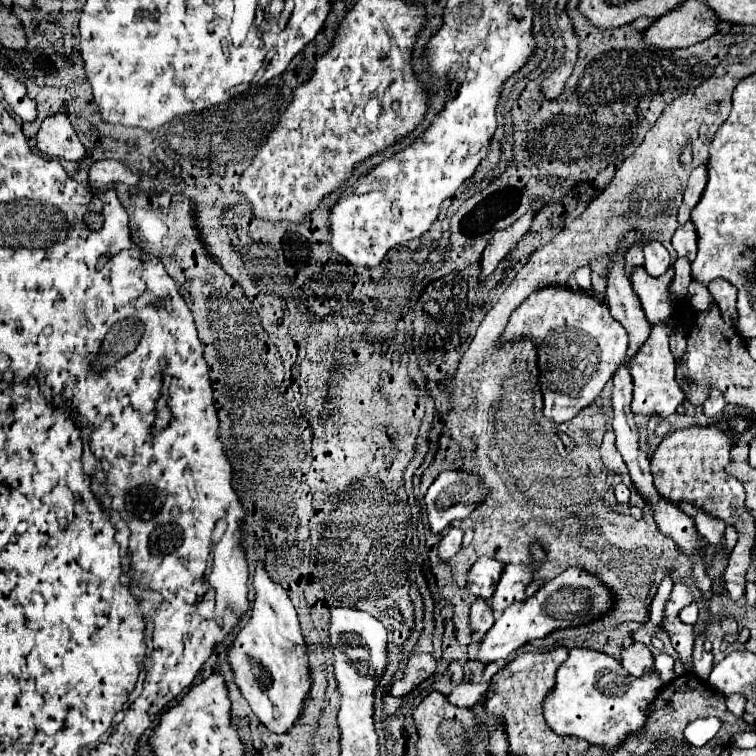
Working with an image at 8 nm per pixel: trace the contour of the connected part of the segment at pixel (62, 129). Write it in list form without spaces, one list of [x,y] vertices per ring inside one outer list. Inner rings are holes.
[[[55,114],[43,120],[37,134],[37,148],[51,158],[63,160],[83,160],[87,156],[85,146],[65,114]]]

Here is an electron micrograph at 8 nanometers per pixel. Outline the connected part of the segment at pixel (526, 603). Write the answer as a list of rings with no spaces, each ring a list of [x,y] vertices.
[[[571,566],[565,572],[561,572],[557,578],[545,582],[531,598],[525,598],[521,602],[511,604],[501,618],[491,626],[491,630],[485,634],[481,648],[479,648],[479,658],[483,664],[495,662],[499,658],[507,658],[511,652],[515,652],[517,648],[533,642],[533,640],[543,640],[547,638],[551,632],[555,630],[563,630],[563,628],[573,628],[571,622],[555,622],[555,618],[551,618],[551,622],[543,622],[543,614],[539,614],[539,602],[543,602],[543,598],[547,598],[547,590],[555,590],[555,586],[563,586],[563,582],[575,582],[575,586],[587,586],[587,578],[595,578],[593,574],[589,574],[587,570],[583,570],[581,566]]]

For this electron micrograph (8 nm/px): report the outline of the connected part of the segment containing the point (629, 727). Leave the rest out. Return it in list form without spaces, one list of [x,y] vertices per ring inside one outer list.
[[[587,648],[569,650],[569,658],[557,670],[557,682],[553,692],[545,698],[543,710],[547,724],[563,736],[585,738],[589,744],[601,750],[615,750],[623,746],[629,736],[643,730],[647,720],[647,710],[657,698],[661,680],[657,676],[635,678],[623,670],[621,662],[613,656]]]

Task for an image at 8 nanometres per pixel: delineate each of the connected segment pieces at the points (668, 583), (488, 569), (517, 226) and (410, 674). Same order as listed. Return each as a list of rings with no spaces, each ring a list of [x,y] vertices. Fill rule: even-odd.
[[[667,575],[664,581],[660,584],[658,591],[652,600],[650,608],[650,622],[654,626],[658,626],[663,618],[663,610],[670,596],[674,582],[670,575]]]
[[[479,558],[471,572],[469,572],[469,580],[467,580],[467,590],[473,594],[473,596],[481,596],[485,600],[493,598],[493,592],[495,592],[495,586],[501,578],[505,570],[505,562],[499,562],[499,560],[491,560],[491,558]]]
[[[527,212],[525,216],[521,216],[509,230],[499,230],[495,232],[495,236],[489,240],[489,244],[483,250],[483,258],[481,258],[481,274],[479,274],[479,284],[483,284],[487,280],[489,274],[495,272],[495,268],[499,266],[501,260],[505,260],[515,246],[519,244],[519,240],[525,236],[525,232],[529,230],[531,222],[533,222],[535,212]]]
[[[415,654],[407,662],[407,672],[403,680],[395,680],[391,684],[391,694],[393,696],[407,696],[413,692],[421,682],[431,678],[437,670],[437,662],[431,654]]]

